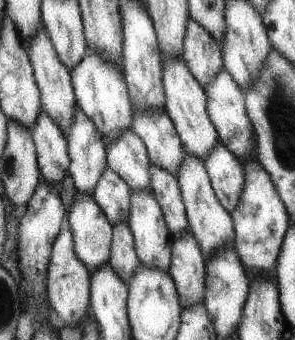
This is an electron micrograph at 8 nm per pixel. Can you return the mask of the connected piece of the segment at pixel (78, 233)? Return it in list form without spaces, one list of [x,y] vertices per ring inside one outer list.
[[[76,191],[65,214],[65,221],[72,233],[74,254],[88,268],[88,272],[94,272],[106,264],[112,228],[92,196]]]

